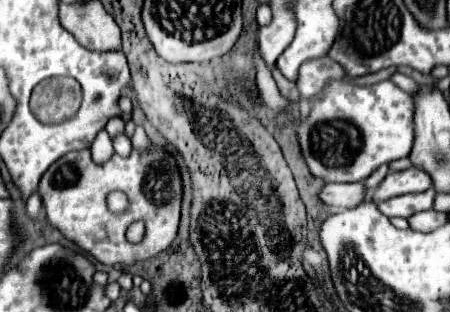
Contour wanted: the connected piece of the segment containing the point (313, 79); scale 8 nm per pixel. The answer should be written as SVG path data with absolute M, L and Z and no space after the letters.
M328 57L310 59L300 65L296 87L300 91L300 103L308 103L328 79L344 79L344 69Z

